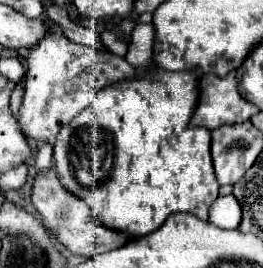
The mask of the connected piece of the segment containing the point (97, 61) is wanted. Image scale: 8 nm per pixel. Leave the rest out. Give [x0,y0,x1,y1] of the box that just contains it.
[20,25,136,139]

